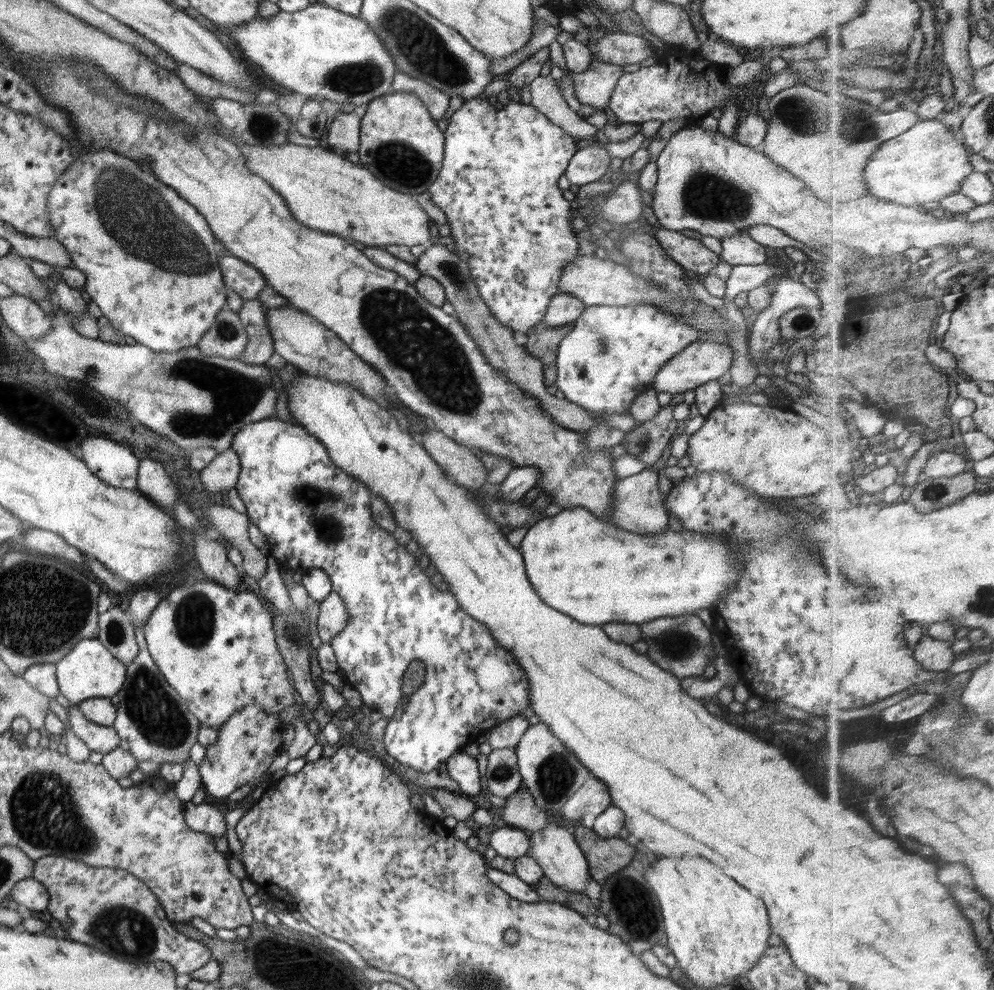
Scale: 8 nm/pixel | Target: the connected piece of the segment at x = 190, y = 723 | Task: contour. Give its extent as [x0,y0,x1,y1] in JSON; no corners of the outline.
[114,627,201,766]

